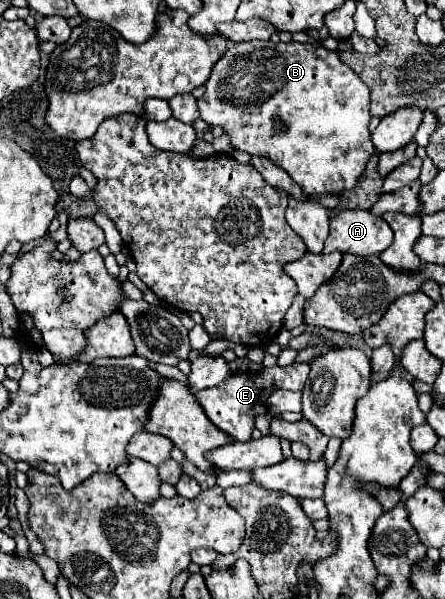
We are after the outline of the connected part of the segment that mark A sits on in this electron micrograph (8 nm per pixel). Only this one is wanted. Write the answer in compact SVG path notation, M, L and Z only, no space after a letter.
M341 210L331 218L331 234L323 252L347 252L355 256L381 254L391 246L389 224L369 210Z

